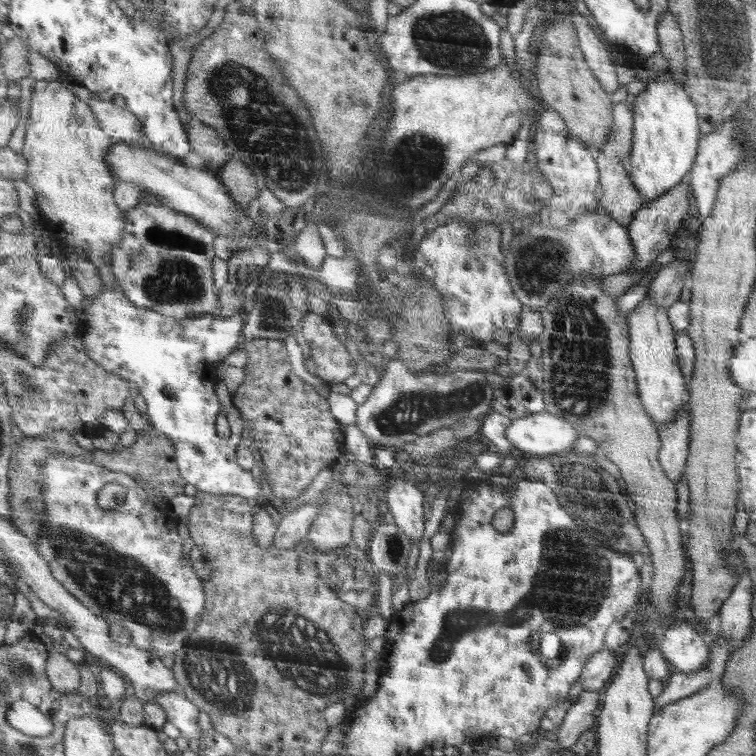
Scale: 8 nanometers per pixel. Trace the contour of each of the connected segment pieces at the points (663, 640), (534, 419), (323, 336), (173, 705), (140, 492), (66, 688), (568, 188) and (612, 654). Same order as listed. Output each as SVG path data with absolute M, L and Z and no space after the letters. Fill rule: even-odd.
M672 624L666 629L663 637L659 638L660 652L663 658L670 664L672 671L679 673L694 673L700 671L708 663L709 645L702 644L700 634L690 624Z
M545 410L511 420L505 435L516 449L539 457L566 451L581 436L570 421Z
M306 312L301 322L301 333L310 345L314 373L319 378L328 384L338 384L354 374L356 362L338 340L329 319Z
M163 692L156 703L162 704L169 722L178 727L181 736L189 740L201 740L201 729L198 725L199 709L190 703L182 693Z
M55 450L55 452L49 454L49 459L45 466L45 475L47 478L45 478L44 488L45 497L49 504L49 518L45 520L45 525L41 530L41 543L38 546L42 556L51 564L55 575L66 585L68 590L71 590L81 601L84 601L86 606L93 608L100 616L108 619L108 622L111 622L111 624L125 624L131 630L133 643L136 646L140 646L142 650L152 652L156 657L174 656L199 626L203 611L206 610L206 593L202 590L202 580L198 578L191 560L182 558L182 537L178 536L178 524L181 523L181 520L174 516L170 502L160 500L149 489L142 488L139 481L127 472L114 472L112 469L98 464L97 461L89 460L79 455L67 456L67 453L61 452L61 450ZM110 482L119 483L127 487L126 501L117 509L104 509L98 504L98 496L100 496L102 488L106 484L110 484Z
M56 648L51 651L47 674L53 686L64 693L71 693L82 686L79 666Z
M550 108L541 112L540 118L533 126L532 135L535 140L536 160L541 172L555 188L554 198L540 212L541 219L544 224L562 228L578 215L592 210L592 202L596 206L594 196L597 196L599 168L596 168L596 162L590 156L588 146L580 139L572 137L563 117Z
M603 647L602 650L592 654L582 668L579 681L584 691L599 690L609 683L620 666L616 658L616 651Z

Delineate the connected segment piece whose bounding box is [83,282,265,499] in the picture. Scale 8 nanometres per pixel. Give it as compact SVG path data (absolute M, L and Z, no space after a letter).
M116 282L115 287L105 286L102 294L88 298L86 296L85 322L83 329L86 337L87 351L92 360L111 369L111 372L135 382L140 393L147 401L148 416L152 427L168 434L174 443L177 467L182 478L193 484L198 491L213 495L238 495L245 499L265 497L262 495L260 480L256 480L250 471L246 471L236 462L236 448L241 443L241 432L246 426L239 410L225 409L225 415L230 425L230 438L220 438L216 432L216 420L220 416L220 402L214 390L206 390L206 382L217 382L216 369L219 362L238 351L242 342L241 328L245 323L244 317L234 314L222 317L220 314L200 315L199 318L181 321L164 316L156 310L138 308L123 290L123 286Z

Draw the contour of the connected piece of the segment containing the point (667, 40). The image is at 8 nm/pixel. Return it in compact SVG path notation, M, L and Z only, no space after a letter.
M669 10L663 12L663 16L658 22L658 35L659 48L663 56L668 58L670 76L674 77L677 83L683 83L682 78L686 75L683 34L676 17Z

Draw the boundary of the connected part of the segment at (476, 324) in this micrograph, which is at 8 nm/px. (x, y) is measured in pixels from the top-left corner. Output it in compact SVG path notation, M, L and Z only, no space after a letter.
M460 220L448 221L444 226L428 232L417 242L414 265L419 271L419 276L434 284L436 289L443 294L444 302L447 302L446 315L450 317L452 333L466 334L478 340L479 345L487 342L498 342L508 347L510 334L519 328L522 304L512 291L508 277L503 267L503 255L500 251L501 230L496 224L484 224L470 232L470 228L464 228Z

